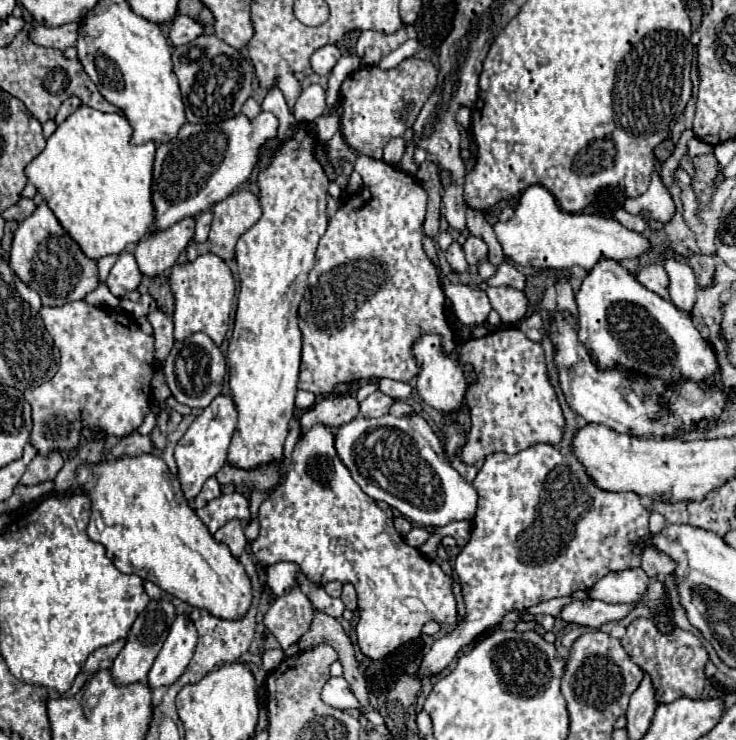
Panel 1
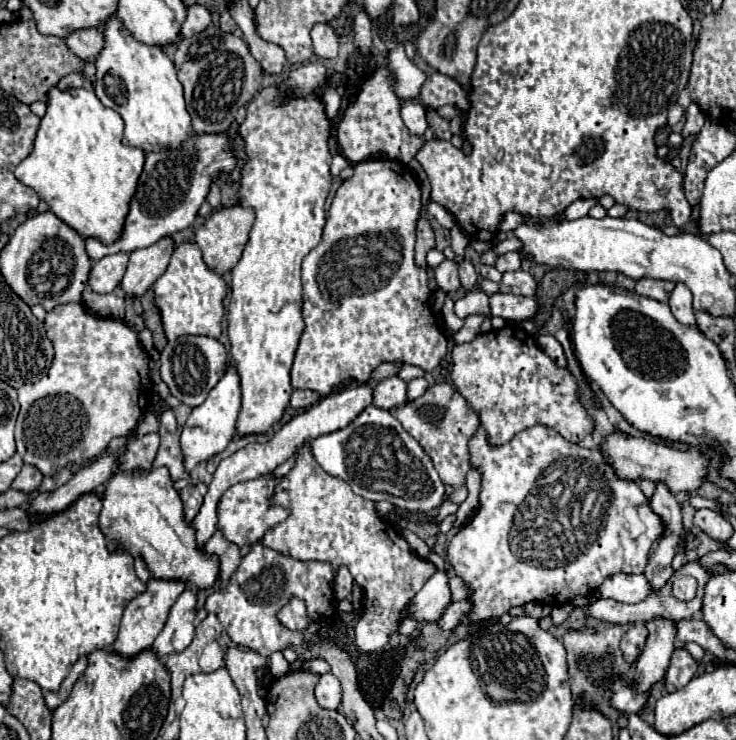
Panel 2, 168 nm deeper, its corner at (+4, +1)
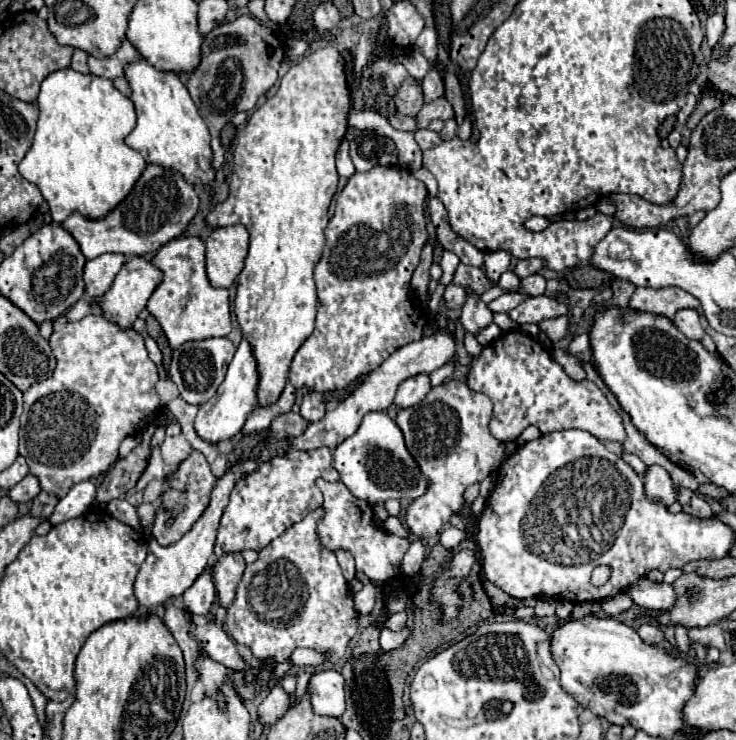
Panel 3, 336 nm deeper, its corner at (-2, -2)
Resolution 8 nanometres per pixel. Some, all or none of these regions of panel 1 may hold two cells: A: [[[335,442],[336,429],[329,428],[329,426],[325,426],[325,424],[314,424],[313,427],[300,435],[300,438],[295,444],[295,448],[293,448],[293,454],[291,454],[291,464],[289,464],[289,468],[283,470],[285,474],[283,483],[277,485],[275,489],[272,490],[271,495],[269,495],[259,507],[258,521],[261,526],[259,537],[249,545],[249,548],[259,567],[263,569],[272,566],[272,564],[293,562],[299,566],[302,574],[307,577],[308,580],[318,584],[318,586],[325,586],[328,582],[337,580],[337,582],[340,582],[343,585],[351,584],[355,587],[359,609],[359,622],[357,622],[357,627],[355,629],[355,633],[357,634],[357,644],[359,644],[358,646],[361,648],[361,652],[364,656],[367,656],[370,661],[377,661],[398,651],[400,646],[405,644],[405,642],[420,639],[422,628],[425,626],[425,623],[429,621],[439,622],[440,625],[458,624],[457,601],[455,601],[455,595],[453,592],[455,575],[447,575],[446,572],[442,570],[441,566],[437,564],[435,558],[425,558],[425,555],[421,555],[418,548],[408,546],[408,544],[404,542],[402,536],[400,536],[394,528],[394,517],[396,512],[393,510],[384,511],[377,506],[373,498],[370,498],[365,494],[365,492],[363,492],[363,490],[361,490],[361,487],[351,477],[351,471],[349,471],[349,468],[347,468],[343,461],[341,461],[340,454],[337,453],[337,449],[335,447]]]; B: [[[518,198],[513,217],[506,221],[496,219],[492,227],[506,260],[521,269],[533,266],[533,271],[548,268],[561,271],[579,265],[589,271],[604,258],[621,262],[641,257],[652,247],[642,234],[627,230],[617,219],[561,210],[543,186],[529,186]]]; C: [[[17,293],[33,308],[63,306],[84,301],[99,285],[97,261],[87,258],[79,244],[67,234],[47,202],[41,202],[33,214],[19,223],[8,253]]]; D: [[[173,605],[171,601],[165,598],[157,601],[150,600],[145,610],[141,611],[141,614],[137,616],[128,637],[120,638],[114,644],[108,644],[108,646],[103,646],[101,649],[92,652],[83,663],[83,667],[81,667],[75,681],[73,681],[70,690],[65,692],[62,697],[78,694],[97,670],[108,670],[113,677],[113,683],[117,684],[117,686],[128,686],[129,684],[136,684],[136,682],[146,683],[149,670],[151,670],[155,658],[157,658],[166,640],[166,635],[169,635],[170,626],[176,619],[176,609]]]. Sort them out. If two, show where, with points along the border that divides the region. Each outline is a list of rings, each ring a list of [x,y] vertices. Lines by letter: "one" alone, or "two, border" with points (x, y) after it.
A: one
B: one
C: two, border (12, 273), (38, 294), (42, 304)
D: two, border (127, 637), (124, 646), (107, 669)

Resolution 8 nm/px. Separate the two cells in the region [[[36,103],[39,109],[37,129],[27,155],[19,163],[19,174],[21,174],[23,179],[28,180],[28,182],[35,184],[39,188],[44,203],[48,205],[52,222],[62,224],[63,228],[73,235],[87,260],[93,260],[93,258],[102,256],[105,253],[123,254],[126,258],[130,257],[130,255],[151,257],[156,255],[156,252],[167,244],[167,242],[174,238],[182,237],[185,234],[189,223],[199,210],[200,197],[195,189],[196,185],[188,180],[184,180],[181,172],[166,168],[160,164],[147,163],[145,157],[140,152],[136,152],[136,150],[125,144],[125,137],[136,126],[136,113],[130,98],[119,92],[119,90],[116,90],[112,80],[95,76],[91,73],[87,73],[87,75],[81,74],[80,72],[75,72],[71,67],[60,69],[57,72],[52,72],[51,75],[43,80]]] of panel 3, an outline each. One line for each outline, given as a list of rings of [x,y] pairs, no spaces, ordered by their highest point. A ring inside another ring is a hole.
[[[69,67],[52,72],[43,80],[36,103],[39,109],[37,129],[27,155],[19,163],[19,174],[39,188],[52,222],[56,224],[62,224],[75,212],[95,220],[107,217],[129,195],[148,166],[140,152],[125,144],[125,137],[136,126],[130,98],[116,90],[112,80],[91,73],[81,74]]]
[[[148,163],[129,195],[107,217],[95,220],[75,212],[62,226],[77,240],[87,260],[105,253],[123,254],[126,258],[130,255],[151,257],[167,242],[185,234],[199,210],[200,197],[195,188],[196,185],[184,180],[181,172]]]

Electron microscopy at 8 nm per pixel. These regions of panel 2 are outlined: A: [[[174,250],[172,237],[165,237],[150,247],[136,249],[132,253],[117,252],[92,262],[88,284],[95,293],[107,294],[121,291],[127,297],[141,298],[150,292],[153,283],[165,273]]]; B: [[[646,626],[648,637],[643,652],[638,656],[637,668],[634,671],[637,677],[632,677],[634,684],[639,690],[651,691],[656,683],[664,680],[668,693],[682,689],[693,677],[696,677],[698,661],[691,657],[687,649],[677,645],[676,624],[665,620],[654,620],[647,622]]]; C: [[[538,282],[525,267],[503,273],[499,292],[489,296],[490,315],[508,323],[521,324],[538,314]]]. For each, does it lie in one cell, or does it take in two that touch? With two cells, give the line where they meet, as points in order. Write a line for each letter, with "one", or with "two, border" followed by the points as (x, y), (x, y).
A: two, border (129, 254), (124, 273), (117, 285), (119, 290)
B: two, border (677, 645), (667, 665), (663, 676), (664, 679)
C: two, border (499, 292), (517, 294), (535, 298)

